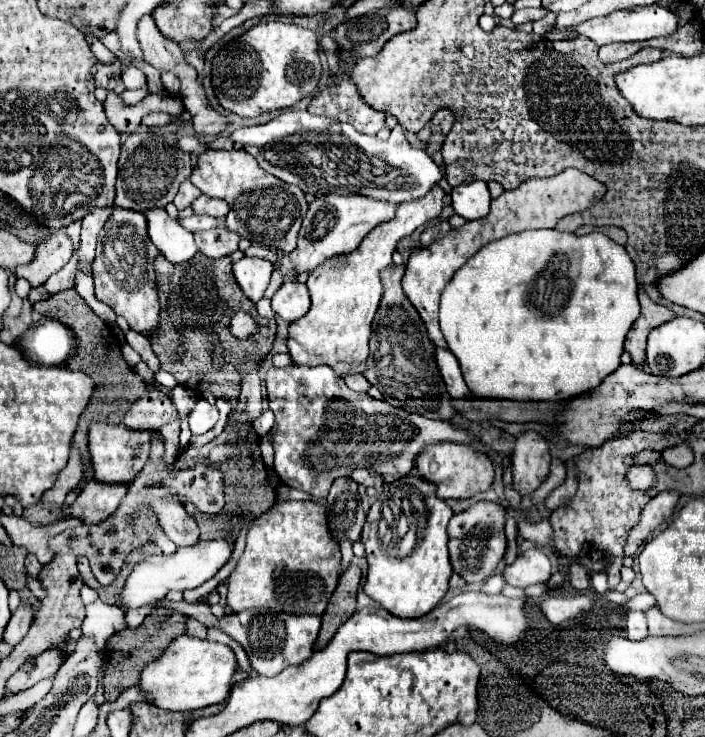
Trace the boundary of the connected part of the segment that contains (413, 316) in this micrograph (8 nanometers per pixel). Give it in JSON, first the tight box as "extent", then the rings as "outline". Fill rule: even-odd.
{"extent":[365,266,457,420],"outline":[[[389,266],[381,272],[381,280],[385,286],[385,294],[381,306],[373,320],[371,340],[369,340],[369,360],[365,368],[365,378],[379,388],[383,398],[397,408],[405,408],[407,412],[417,412],[421,416],[451,420],[457,410],[451,404],[451,396],[445,392],[445,382],[435,362],[435,344],[427,336],[427,328],[419,318],[415,306],[409,302],[401,286],[405,266]]]}

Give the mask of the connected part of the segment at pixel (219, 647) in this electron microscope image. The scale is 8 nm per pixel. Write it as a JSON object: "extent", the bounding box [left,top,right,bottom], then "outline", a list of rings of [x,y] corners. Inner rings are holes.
{"extent":[139,634,237,712],"outline":[[[183,634],[169,644],[169,648],[141,672],[139,688],[147,702],[171,710],[191,712],[213,704],[223,704],[231,692],[231,678],[237,670],[237,656],[227,644],[193,638]]]}

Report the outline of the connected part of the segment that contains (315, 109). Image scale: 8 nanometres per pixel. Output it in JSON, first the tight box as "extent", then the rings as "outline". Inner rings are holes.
{"extent":[307,72,385,134],"outline":[[[349,72],[337,86],[325,88],[321,94],[317,94],[307,110],[317,116],[343,120],[363,134],[377,134],[385,126],[385,114],[369,108],[363,102],[355,84],[349,80]]]}

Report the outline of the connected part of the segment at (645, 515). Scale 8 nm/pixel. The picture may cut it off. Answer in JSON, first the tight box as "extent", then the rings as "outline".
{"extent":[625,492,679,558],"outline":[[[661,492],[659,496],[649,500],[649,504],[641,512],[641,520],[639,520],[637,528],[633,528],[633,532],[629,532],[629,542],[625,544],[625,556],[631,556],[631,558],[637,556],[639,548],[649,540],[649,536],[663,522],[669,520],[677,500],[679,500],[677,492]]]}

